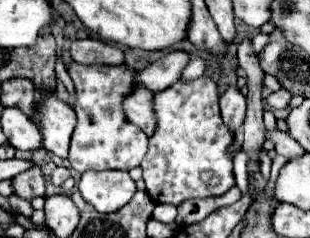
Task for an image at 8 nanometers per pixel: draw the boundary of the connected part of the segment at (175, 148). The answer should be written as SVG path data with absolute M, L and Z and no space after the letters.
M200 76L192 82L178 80L168 90L162 90L160 94L154 94L154 114L158 120L156 134L150 138L148 152L140 164L142 178L146 182L148 196L160 204L168 202L174 206L180 206L184 200L192 198L212 198L226 194L234 184L234 172L232 172L232 152L228 152L228 146L234 142L234 134L224 126L218 110L218 86L208 76Z

